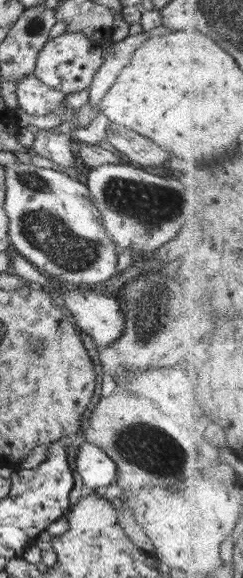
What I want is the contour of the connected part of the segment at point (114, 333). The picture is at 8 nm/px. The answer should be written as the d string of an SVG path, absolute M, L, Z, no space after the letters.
M70 286L60 296L79 330L89 335L96 346L104 347L120 337L123 315L116 295Z

